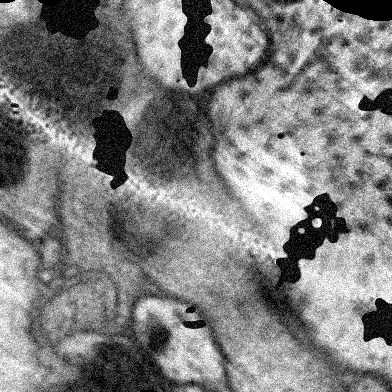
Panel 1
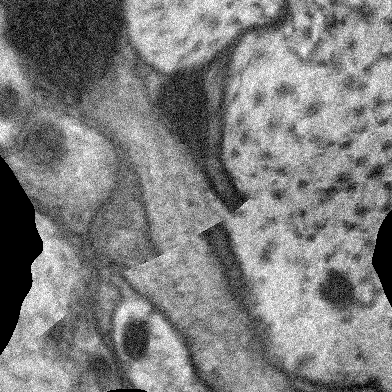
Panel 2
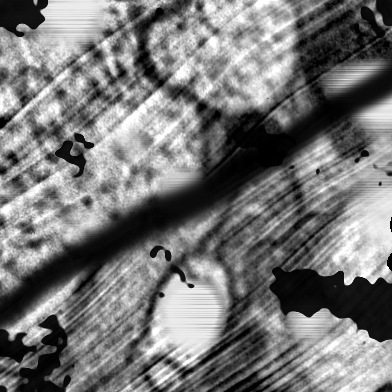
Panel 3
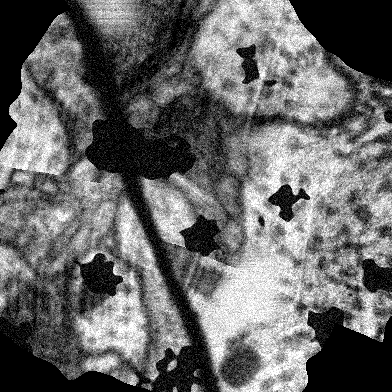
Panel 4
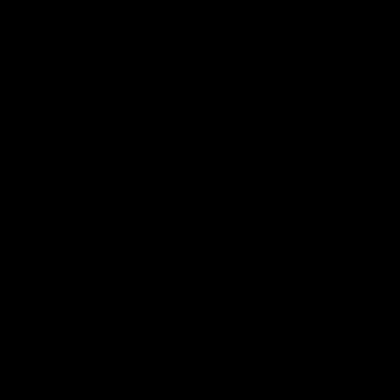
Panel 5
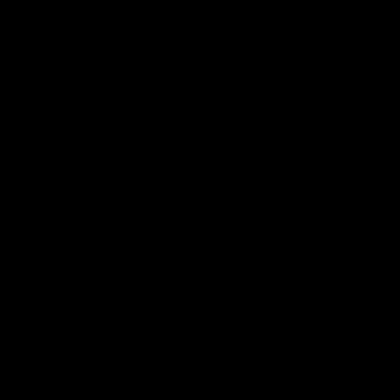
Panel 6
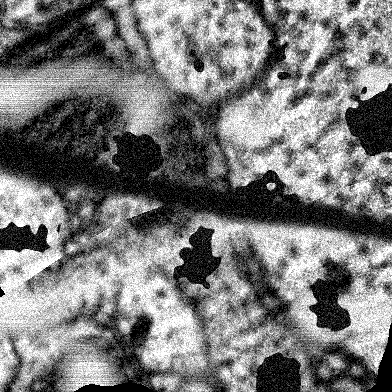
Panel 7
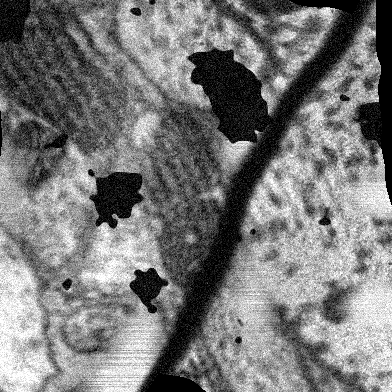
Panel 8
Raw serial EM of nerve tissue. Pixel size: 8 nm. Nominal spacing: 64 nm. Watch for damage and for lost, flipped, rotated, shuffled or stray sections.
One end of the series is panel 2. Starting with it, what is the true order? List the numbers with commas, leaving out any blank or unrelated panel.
2, 3, 4, 1, 7, 8

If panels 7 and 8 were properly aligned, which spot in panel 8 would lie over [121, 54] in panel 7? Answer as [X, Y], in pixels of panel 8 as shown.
[110, 59]

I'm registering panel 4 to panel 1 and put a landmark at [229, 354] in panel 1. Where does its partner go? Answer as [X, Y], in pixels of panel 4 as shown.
[160, 329]

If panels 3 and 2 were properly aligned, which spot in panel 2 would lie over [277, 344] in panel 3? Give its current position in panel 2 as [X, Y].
[78, 369]

